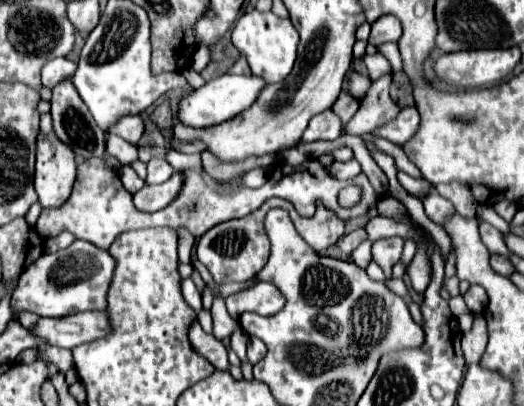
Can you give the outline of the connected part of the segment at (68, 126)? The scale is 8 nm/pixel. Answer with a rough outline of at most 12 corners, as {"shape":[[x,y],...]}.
{"shape":[[70,80],[52,90],[56,136],[82,160],[106,152],[94,122]]}

